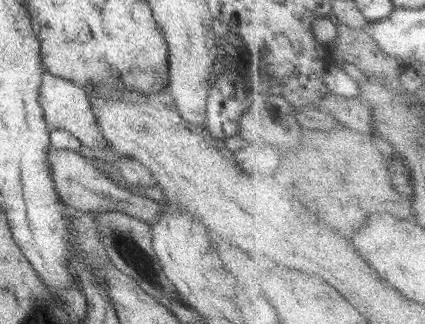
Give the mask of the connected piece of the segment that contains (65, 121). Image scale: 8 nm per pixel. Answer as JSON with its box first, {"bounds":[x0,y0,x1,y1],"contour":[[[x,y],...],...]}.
{"bounds":[38,70,110,149],"contour":[[[44,70],[41,75],[38,101],[43,109],[43,118],[47,123],[51,123],[53,127],[63,129],[75,135],[86,147],[98,147],[100,149],[110,147],[99,130],[96,123],[96,116],[92,111],[84,87],[76,85],[69,79],[52,75]]]}

